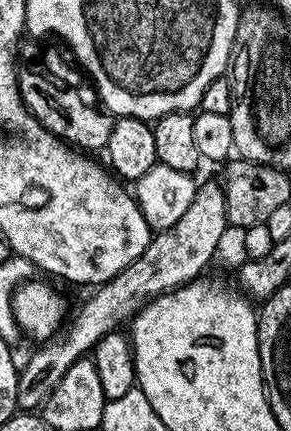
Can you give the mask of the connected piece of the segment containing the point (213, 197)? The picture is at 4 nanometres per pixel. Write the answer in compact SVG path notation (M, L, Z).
M214 180L202 182L198 187L192 204L184 212L180 221L176 222L176 226L170 227L166 231L155 233L136 262L130 263L116 278L99 285L93 291L95 293L81 306L74 320L72 318L69 321L69 324L71 324L70 326L68 324L65 329L65 332L67 332L64 340L58 336L47 341L44 345L38 347L40 349L29 358L26 366L25 364L23 365L19 375L17 390L18 408L26 412L39 409L43 401L50 396L51 391L58 384L60 378L63 377L65 370L72 366L72 362L83 359L107 332L115 331L121 325L119 324L120 322L126 319L126 321L129 321L139 309L145 307L155 296L181 288L185 284L193 283L203 273L201 271L213 258L226 232L226 228L229 229L229 226L225 187L219 181L218 183Z

